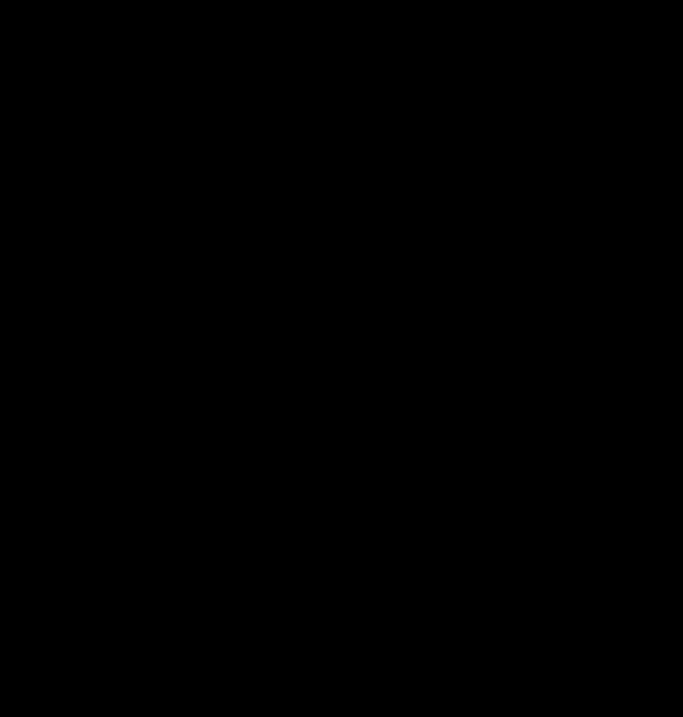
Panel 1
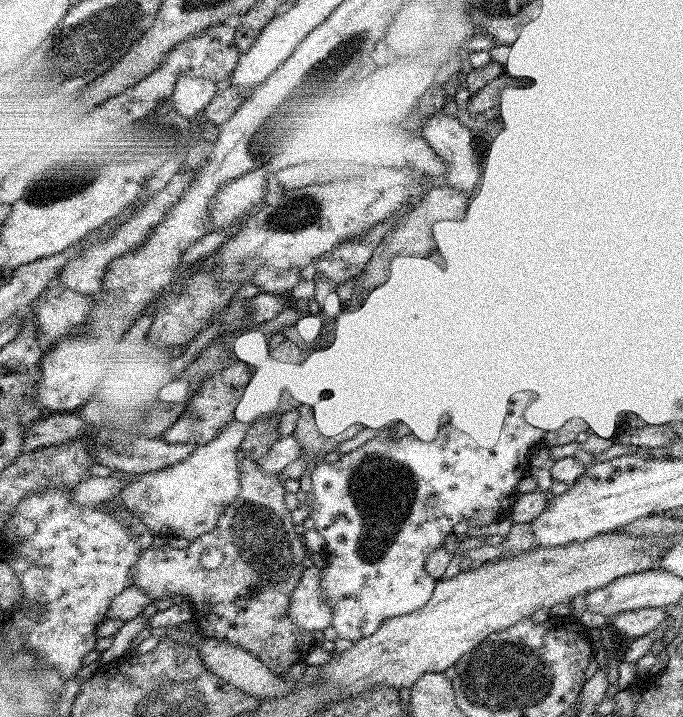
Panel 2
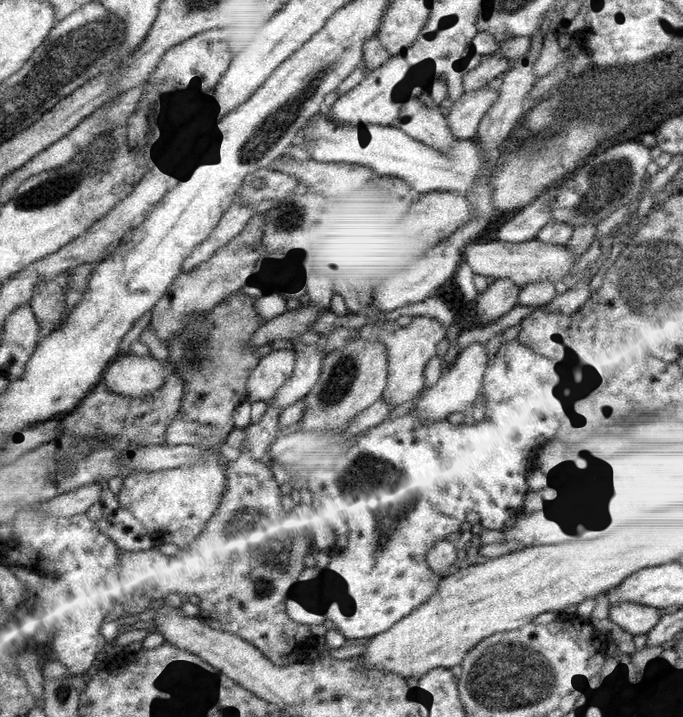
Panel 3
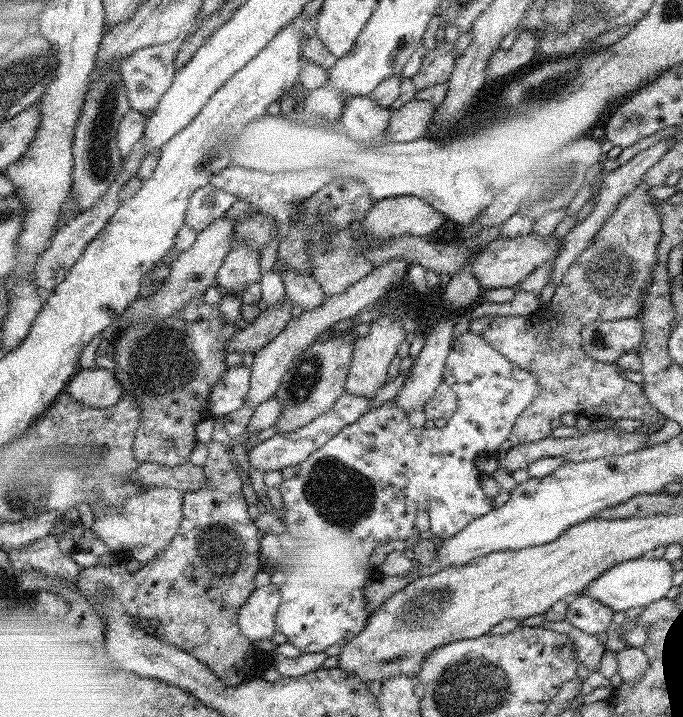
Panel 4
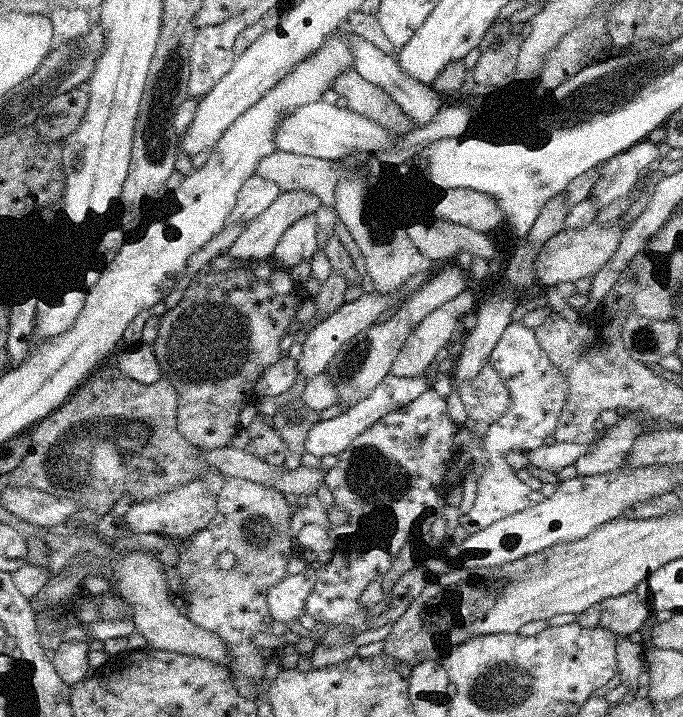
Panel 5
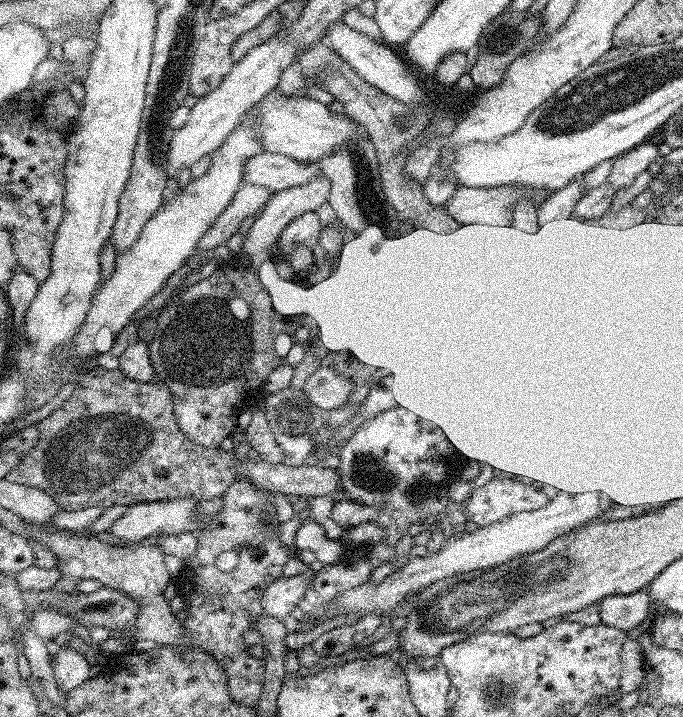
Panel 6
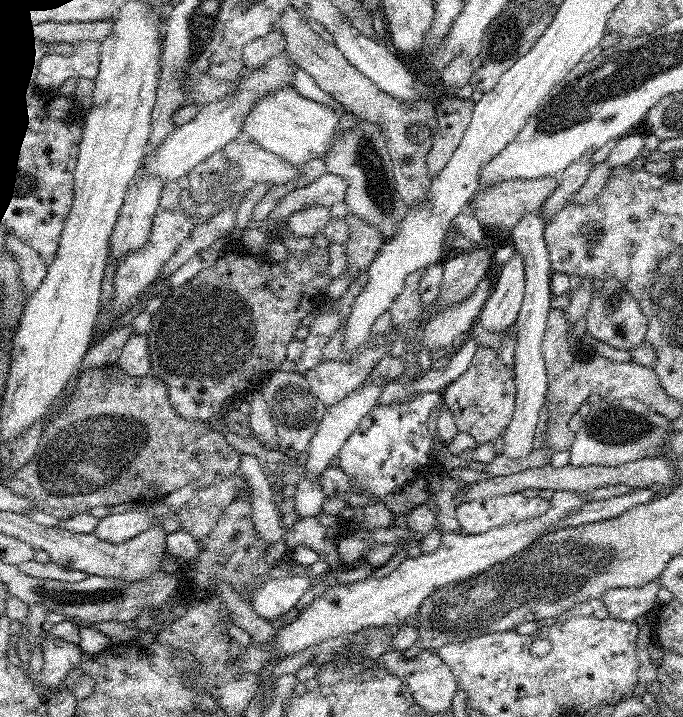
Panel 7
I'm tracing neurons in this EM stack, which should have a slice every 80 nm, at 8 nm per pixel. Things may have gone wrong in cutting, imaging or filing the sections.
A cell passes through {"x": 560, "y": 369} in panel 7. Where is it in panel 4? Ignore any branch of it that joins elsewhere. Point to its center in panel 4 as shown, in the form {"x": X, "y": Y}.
{"x": 606, "y": 283}

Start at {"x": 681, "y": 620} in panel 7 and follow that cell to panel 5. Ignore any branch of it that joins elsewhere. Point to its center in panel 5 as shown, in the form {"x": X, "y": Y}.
{"x": 674, "y": 634}

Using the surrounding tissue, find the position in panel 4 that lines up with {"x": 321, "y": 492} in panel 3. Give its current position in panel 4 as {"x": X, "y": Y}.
{"x": 287, "y": 501}

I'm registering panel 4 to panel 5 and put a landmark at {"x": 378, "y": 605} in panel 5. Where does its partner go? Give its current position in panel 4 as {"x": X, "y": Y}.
{"x": 343, "y": 615}

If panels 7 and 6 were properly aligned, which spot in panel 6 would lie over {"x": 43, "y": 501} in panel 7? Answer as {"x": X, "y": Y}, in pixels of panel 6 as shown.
{"x": 50, "y": 499}

